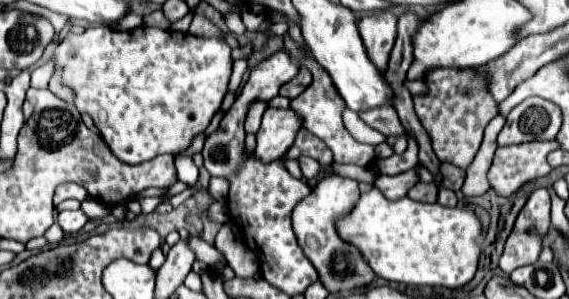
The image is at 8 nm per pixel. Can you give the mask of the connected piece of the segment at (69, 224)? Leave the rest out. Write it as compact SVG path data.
M78 209L78 211L60 211L60 215L58 215L58 225L68 235L78 233L86 225L86 221L88 221L88 217L82 213L82 209Z

